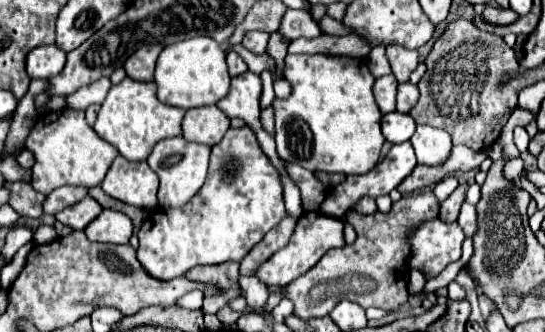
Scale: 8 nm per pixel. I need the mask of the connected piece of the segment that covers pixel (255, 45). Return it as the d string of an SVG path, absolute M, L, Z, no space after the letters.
M248 31L242 39L242 45L258 55L266 51L266 43L268 43L268 33L262 33L262 31Z

